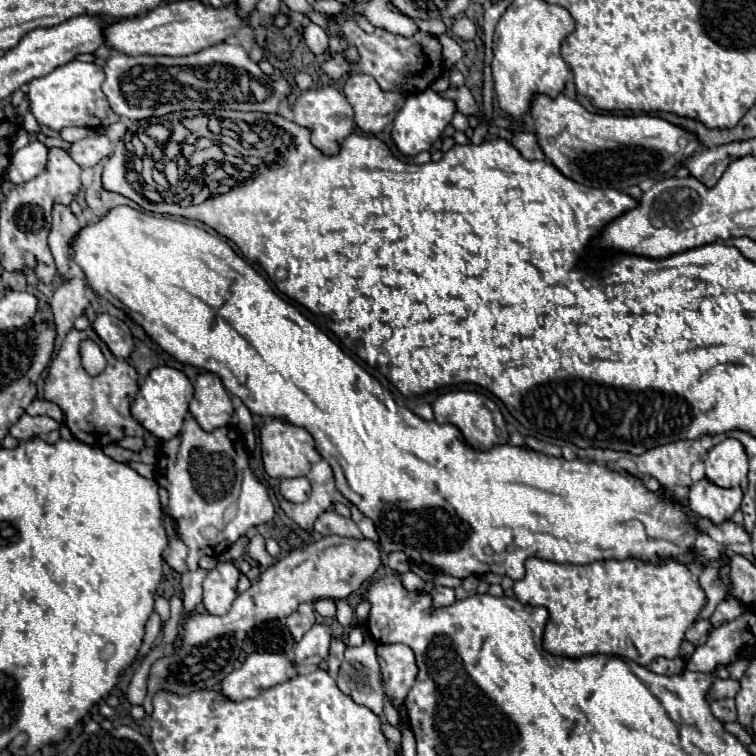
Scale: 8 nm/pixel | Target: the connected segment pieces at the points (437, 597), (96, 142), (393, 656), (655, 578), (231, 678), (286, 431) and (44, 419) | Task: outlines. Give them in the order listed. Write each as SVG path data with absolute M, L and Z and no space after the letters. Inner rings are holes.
M437 586L431 590L431 596L433 596L433 604L435 606L449 606L455 602L455 594L451 588L445 588L445 586Z
M91 134L83 140L77 140L69 146L65 146L67 152L71 152L71 158L81 166L81 168L89 168L95 166L97 162L101 162L103 158L107 158L113 152L113 146L109 142L107 136L103 134Z
M379 644L377 656L385 694L391 698L391 704L399 710L417 676L413 650L405 644Z
M529 558L525 578L517 580L515 596L529 606L545 606L551 622L543 636L549 654L579 658L587 654L615 654L641 666L655 658L677 658L685 632L699 618L707 598L689 568L667 558L657 564L625 558L597 560L589 566L563 566Z
M249 654L239 670L227 674L221 682L223 698L241 702L259 696L263 690L281 684L297 674L291 660L281 654Z
M267 420L261 428L261 454L265 472L271 478L297 478L309 474L311 466L321 460L319 452L313 448L313 438L307 430L281 420Z
M23 414L17 424L11 426L9 434L15 436L17 440L31 440L31 438L45 438L51 430L57 430L59 424L49 418L49 416L29 416L29 414Z

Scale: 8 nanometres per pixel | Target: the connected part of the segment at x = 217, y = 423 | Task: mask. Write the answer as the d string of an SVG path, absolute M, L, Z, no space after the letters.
M207 372L197 378L195 396L189 404L189 412L205 432L229 426L233 406L217 374Z

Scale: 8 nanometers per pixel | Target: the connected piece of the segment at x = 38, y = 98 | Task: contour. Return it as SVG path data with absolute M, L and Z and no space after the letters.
M73 60L65 66L55 68L51 74L35 78L29 82L29 106L35 114L37 122L59 132L65 126L79 126L79 128L105 128L115 122L119 122L119 116L111 112L109 100L101 90L101 84L105 80L103 68L99 62L79 62Z

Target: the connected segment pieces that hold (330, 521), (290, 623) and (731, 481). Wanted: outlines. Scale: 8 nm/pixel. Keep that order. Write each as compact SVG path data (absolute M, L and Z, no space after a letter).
M327 510L323 512L323 516L319 516L319 520L315 520L313 526L315 532L327 536L327 534L337 534L337 536L349 536L349 538L361 538L361 532L357 528L357 524L351 518L339 516L335 510Z
M301 604L289 618L287 618L287 628L293 634L295 640L301 640L301 636L315 626L315 610L311 604Z
M727 438L705 456L705 478L721 488L747 488L747 454L741 442Z

